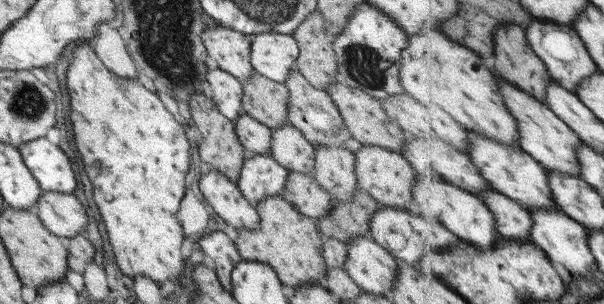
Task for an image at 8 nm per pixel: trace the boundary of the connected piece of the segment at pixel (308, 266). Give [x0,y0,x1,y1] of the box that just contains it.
[233,195,327,287]

